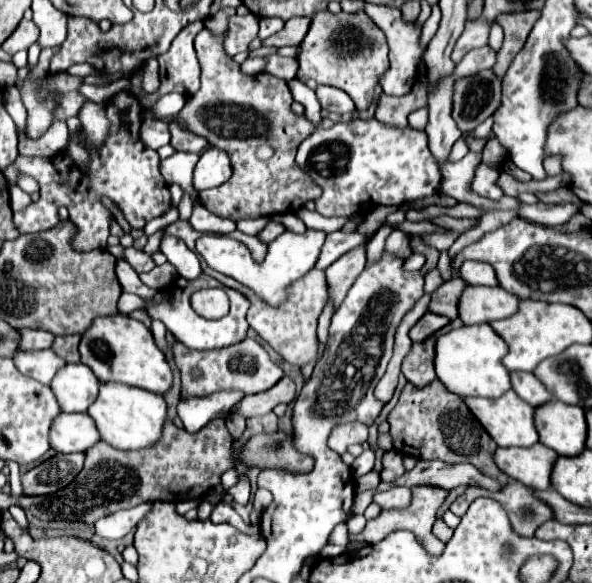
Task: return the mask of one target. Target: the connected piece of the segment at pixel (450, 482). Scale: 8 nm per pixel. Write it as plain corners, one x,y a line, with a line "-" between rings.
419,459
417,465
411,471
407,471
399,481
395,481
391,485
381,483
375,491
389,489
393,485
405,485
405,487
435,485
441,489
455,489
457,485
475,485
475,487
483,487
489,491
505,489
503,483
479,473
479,469
475,469
475,465
467,465
467,463
449,465
449,463
441,463
441,461
423,461
423,459

